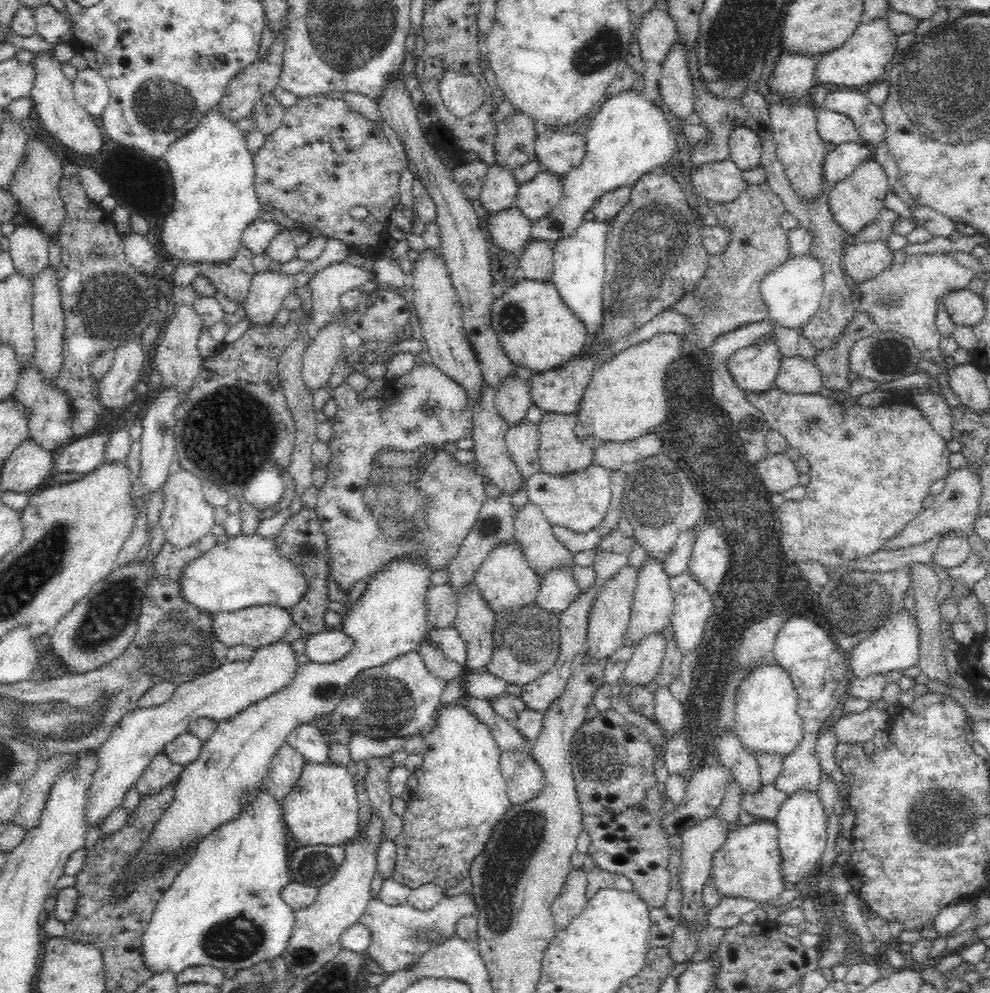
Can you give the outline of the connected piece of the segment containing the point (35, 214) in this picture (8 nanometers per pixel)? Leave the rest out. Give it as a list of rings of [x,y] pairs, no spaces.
[[[31,135],[27,138],[25,149],[23,160],[14,173],[9,189],[18,199],[19,212],[26,214],[28,220],[38,225],[46,234],[46,238],[48,234],[56,236],[66,212],[59,187],[63,177],[62,156],[42,138]]]

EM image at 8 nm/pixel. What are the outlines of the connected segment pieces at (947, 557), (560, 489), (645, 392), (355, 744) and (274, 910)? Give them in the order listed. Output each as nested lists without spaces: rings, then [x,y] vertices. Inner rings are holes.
[[[945,531],[940,544],[933,552],[933,558],[944,569],[952,568],[968,558],[971,552],[968,535],[964,531]]]
[[[598,464],[564,475],[552,475],[540,469],[525,481],[529,500],[540,507],[550,524],[560,524],[574,532],[588,532],[594,528],[604,518],[611,503],[609,470]]]
[[[660,332],[600,363],[592,373],[576,412],[576,435],[594,438],[595,445],[600,441],[623,443],[660,426],[664,416],[668,416],[667,376],[670,366],[685,358],[685,338],[674,332]]]
[[[354,734],[349,742],[351,758],[355,761],[364,761],[373,757],[392,756],[392,754],[403,749],[404,741],[406,738],[398,736],[369,738],[368,736]]]
[[[264,783],[258,786],[258,790],[251,796],[252,800],[244,802],[240,808],[240,814],[224,824],[218,825],[213,831],[210,831],[203,839],[195,846],[195,852],[192,858],[188,860],[188,864],[182,868],[180,875],[174,880],[174,883],[164,892],[162,898],[156,904],[154,912],[151,916],[142,940],[142,955],[146,965],[152,969],[152,973],[160,972],[161,970],[170,969],[172,973],[178,974],[189,966],[198,966],[201,964],[210,965],[220,970],[224,968],[238,969],[248,968],[255,965],[256,962],[271,959],[283,954],[286,950],[288,940],[290,940],[292,927],[295,921],[295,913],[280,897],[280,890],[289,884],[293,879],[290,875],[290,850],[293,847],[288,830],[288,825],[283,819],[284,808],[282,801],[277,800],[272,793],[270,793]]]

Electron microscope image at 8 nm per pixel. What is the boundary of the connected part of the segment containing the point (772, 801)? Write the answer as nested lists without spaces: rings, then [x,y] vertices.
[[[762,783],[760,790],[756,790],[754,794],[742,792],[740,807],[754,818],[774,821],[780,810],[780,804],[788,798],[787,796],[786,793],[776,790],[773,784]]]

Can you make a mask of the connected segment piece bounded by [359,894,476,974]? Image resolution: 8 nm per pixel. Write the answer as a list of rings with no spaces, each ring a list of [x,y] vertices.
[[[470,894],[444,897],[431,909],[418,910],[410,903],[401,905],[386,904],[380,897],[372,897],[359,918],[371,934],[367,952],[379,964],[381,972],[389,974],[399,968],[413,965],[423,952],[440,941],[450,938],[455,932],[455,922],[460,917],[476,915],[475,902]]]

